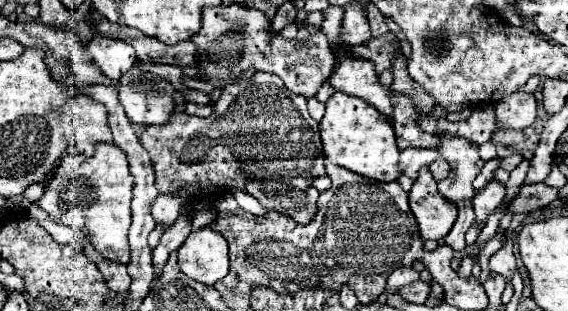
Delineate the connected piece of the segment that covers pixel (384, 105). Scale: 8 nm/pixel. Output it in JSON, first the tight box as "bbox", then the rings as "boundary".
{"bbox":[330,47,392,121],"boundary":[[[340,47],[336,51],[336,57],[340,57],[340,67],[330,75],[330,85],[336,91],[342,91],[352,97],[360,97],[374,105],[382,115],[392,121],[392,101],[388,87],[380,85],[380,77],[374,71],[372,61],[354,61],[352,57],[346,57],[346,47]]]}

